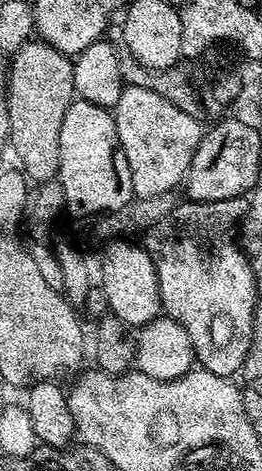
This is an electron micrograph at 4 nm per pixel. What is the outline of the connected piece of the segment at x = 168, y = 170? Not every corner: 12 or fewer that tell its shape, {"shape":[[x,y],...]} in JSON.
{"shape":[[125,86],[114,108],[137,198],[187,179],[202,126]]}

